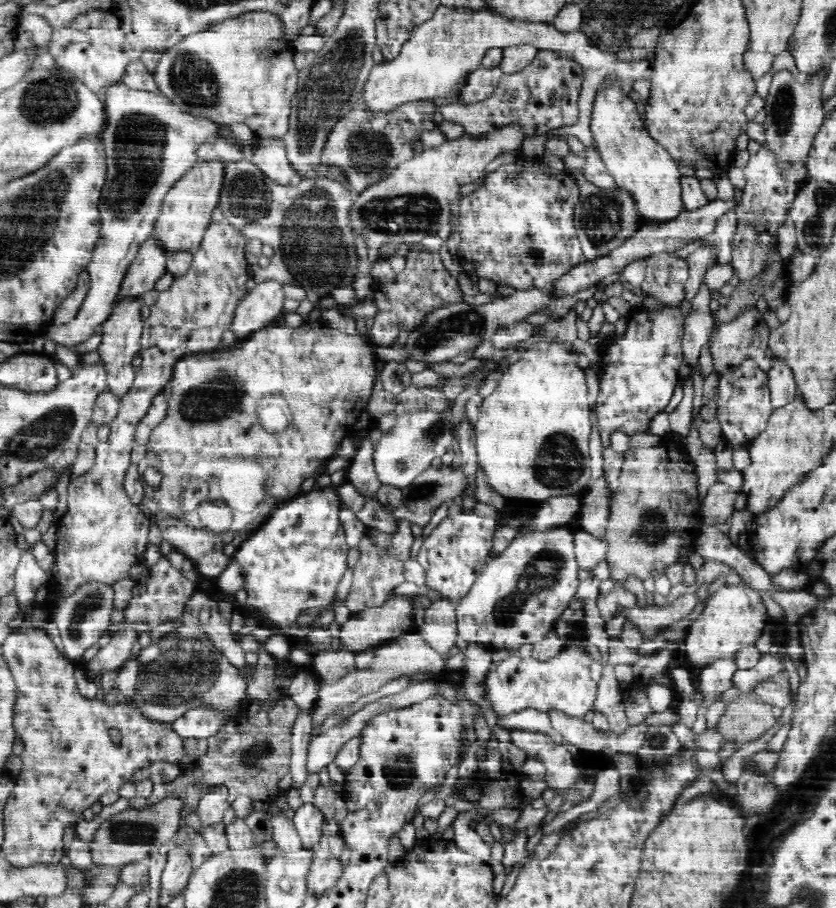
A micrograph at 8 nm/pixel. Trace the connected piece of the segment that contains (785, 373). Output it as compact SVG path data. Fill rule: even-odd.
M774 354L767 373L772 391L772 405L776 408L786 404L798 390L792 367L786 363L786 359Z

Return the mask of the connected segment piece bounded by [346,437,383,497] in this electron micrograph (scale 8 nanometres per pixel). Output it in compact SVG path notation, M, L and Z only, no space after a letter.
M365 437L356 451L346 470L346 481L352 482L364 496L370 497L383 483L376 471L376 444L372 438Z

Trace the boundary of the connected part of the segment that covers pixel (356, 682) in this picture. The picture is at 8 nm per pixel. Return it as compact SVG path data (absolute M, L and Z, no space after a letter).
M411 631L404 636L400 636L394 642L388 642L384 646L376 648L377 660L374 667L370 670L356 670L348 676L344 676L342 680L334 681L333 683L321 682L316 687L316 710L314 722L312 722L312 729L309 740L318 737L320 728L330 728L332 720L328 715L334 711L348 710L344 706L350 706L354 702L358 702L358 698L368 696L378 692L384 684L393 678L406 674L414 674L418 672L432 672L440 673L445 670L444 656L437 652L430 644L423 640L423 636L418 631Z

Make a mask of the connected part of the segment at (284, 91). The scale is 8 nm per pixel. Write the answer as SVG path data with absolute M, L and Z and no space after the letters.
M253 10L225 18L219 23L216 23L214 27L208 31L193 32L188 36L183 36L180 42L177 42L174 46L161 53L160 60L151 70L155 90L160 91L162 95L174 101L175 104L178 104L183 112L188 112L194 116L212 118L225 126L228 124L244 124L250 129L256 139L262 139L268 136L278 136L282 139L288 130L291 99L295 96L299 77L299 70L295 61L296 49L294 49L294 45L286 42L286 40L288 40L286 23L284 23L284 20L282 20L282 17L280 17L277 12L270 10Z

